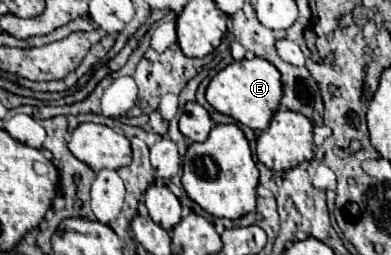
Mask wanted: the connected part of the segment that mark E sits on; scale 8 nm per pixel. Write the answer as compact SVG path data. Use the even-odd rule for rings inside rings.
M255 55L227 65L223 71L219 71L211 79L211 83L207 85L207 91L205 91L207 103L217 113L229 115L253 131L265 131L269 127L269 121L279 107L281 95L283 95L281 73L267 59L261 59Z

